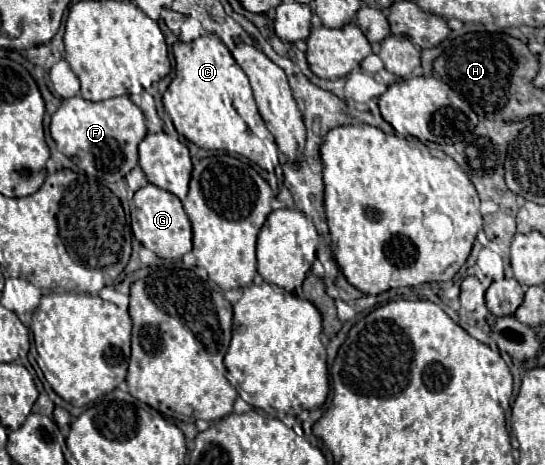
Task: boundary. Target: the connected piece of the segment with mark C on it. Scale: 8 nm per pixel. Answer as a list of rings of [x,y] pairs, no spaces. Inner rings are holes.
[[[212,33],[190,43],[176,41],[176,75],[168,85],[162,103],[180,135],[202,149],[220,149],[238,153],[268,172],[278,165],[278,149],[272,133],[266,129],[248,83],[246,73],[234,61],[228,47]]]

